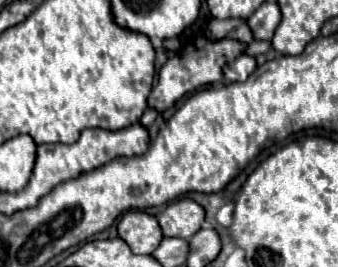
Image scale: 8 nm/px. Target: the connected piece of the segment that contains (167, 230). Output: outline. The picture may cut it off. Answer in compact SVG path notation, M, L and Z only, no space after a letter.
M190 198L174 200L158 216L164 236L192 238L204 224L204 208Z

